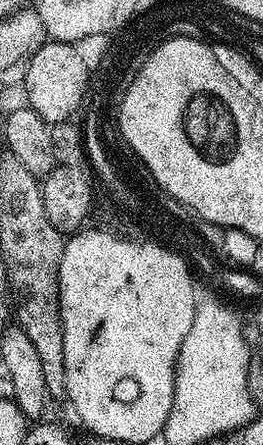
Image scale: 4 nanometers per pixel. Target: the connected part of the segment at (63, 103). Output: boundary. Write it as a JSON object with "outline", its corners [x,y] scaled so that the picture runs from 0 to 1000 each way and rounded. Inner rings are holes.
{"outline":[[[183,90],[99,146],[99,234],[183,276],[266,272],[289,258],[316,216],[338,209],[338,148],[316,139],[281,99]]]}

